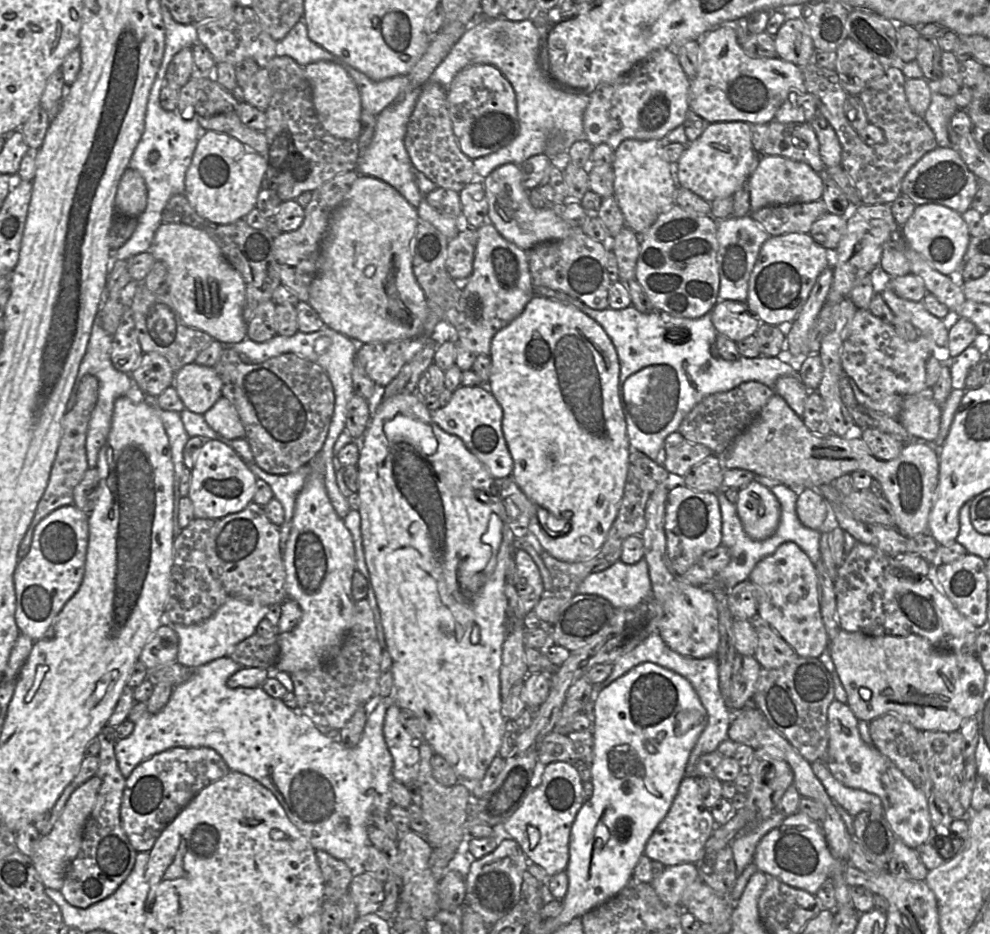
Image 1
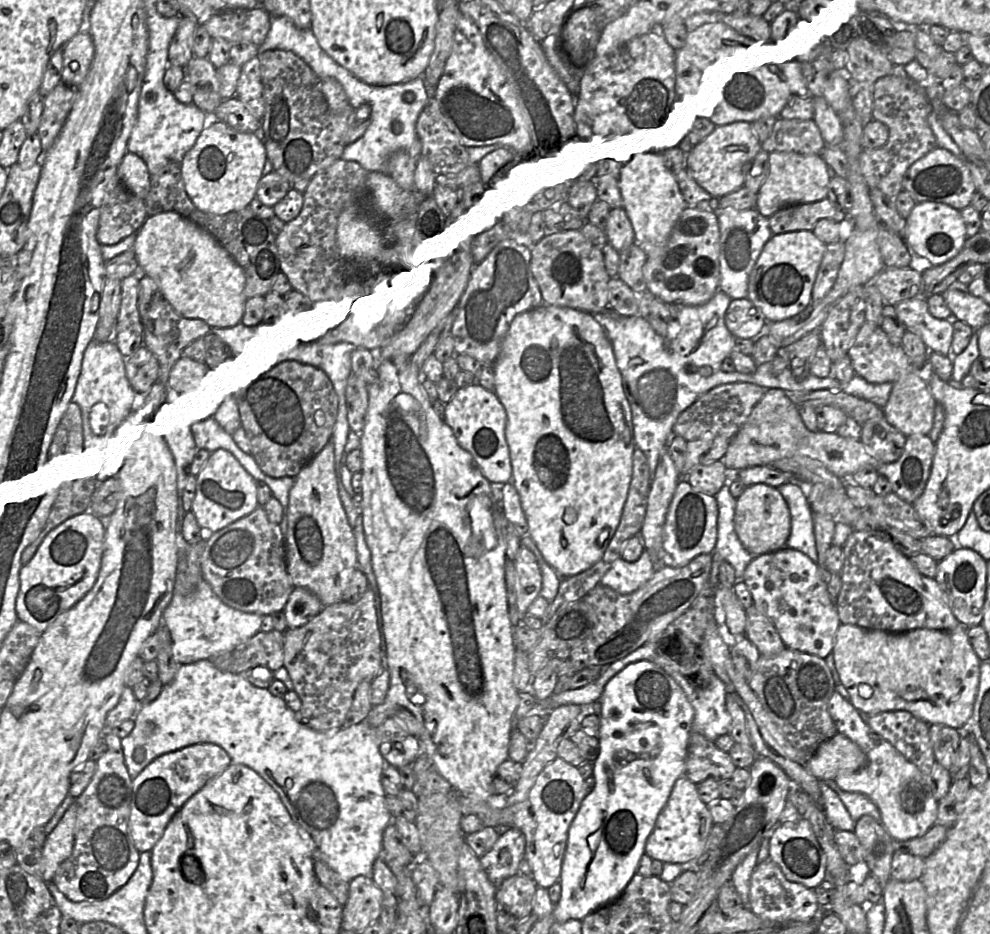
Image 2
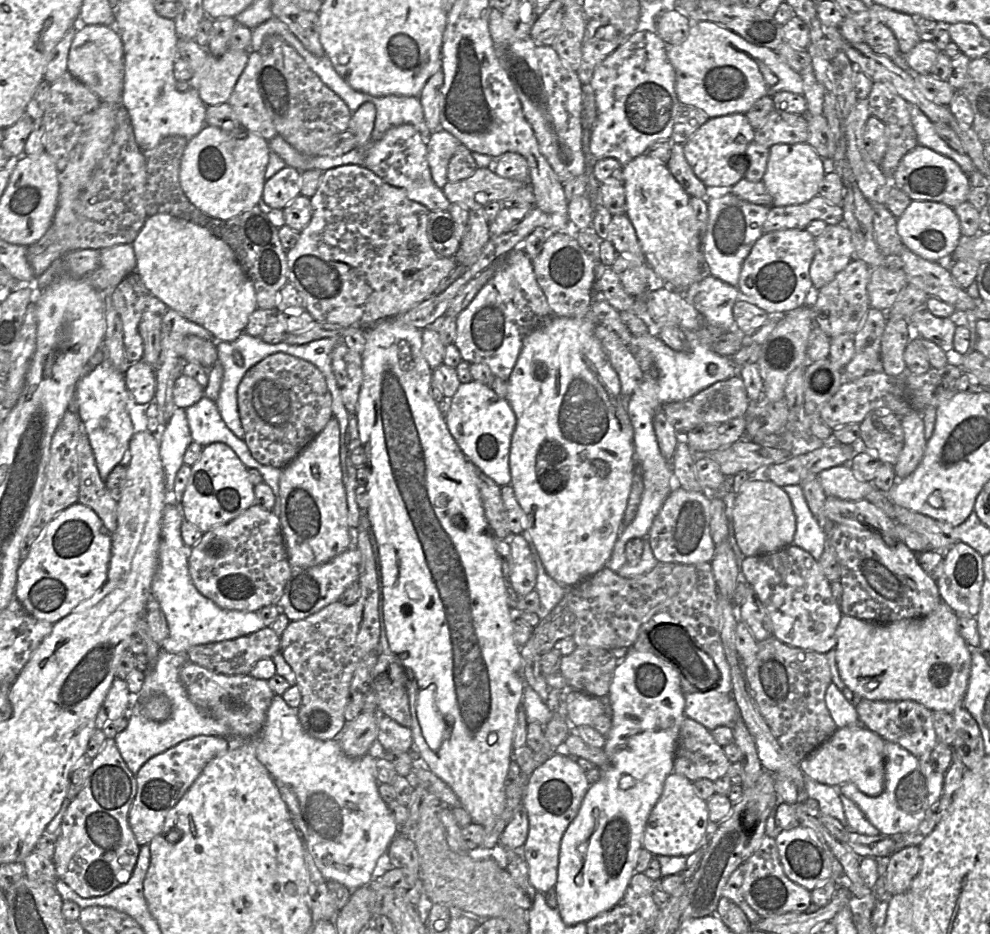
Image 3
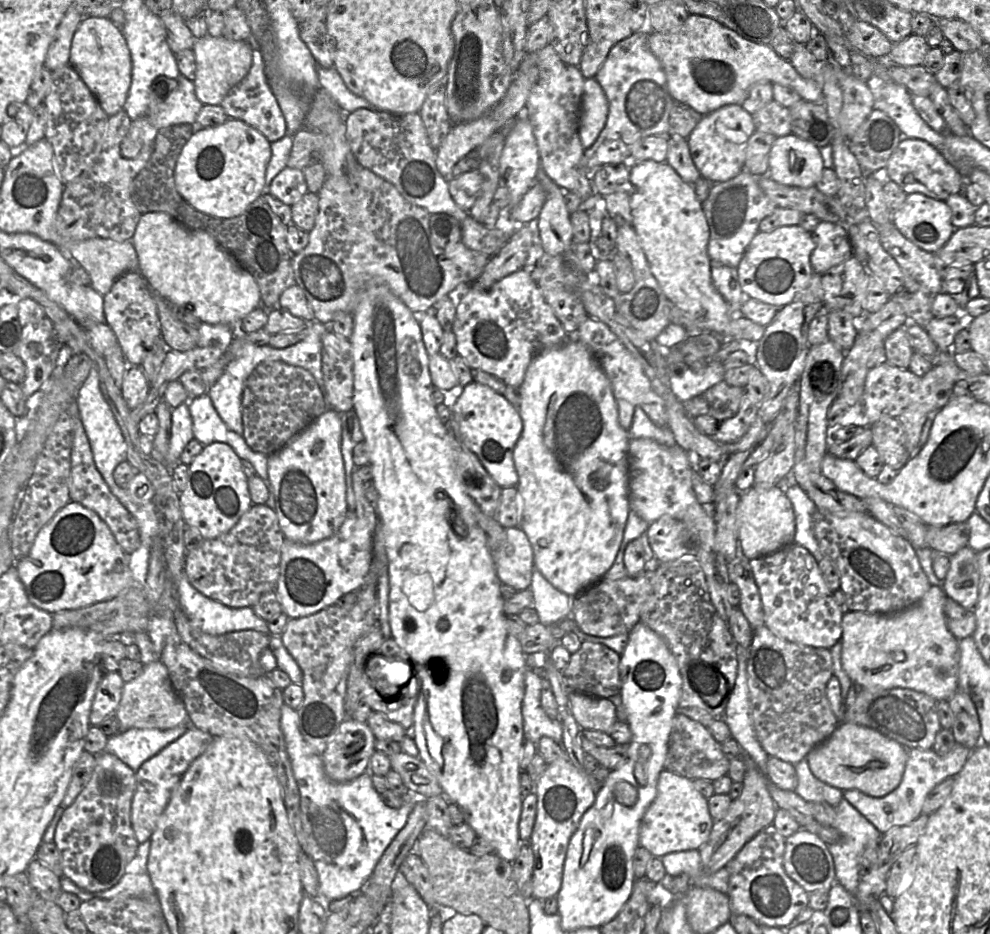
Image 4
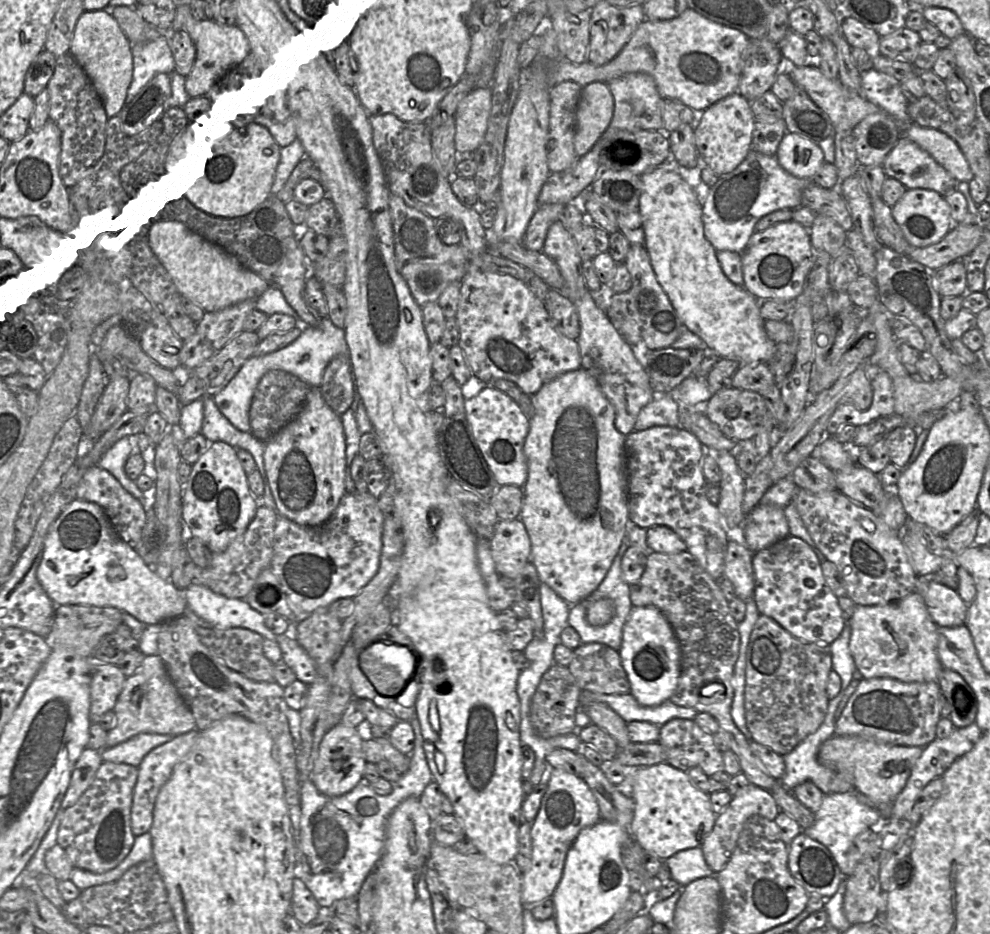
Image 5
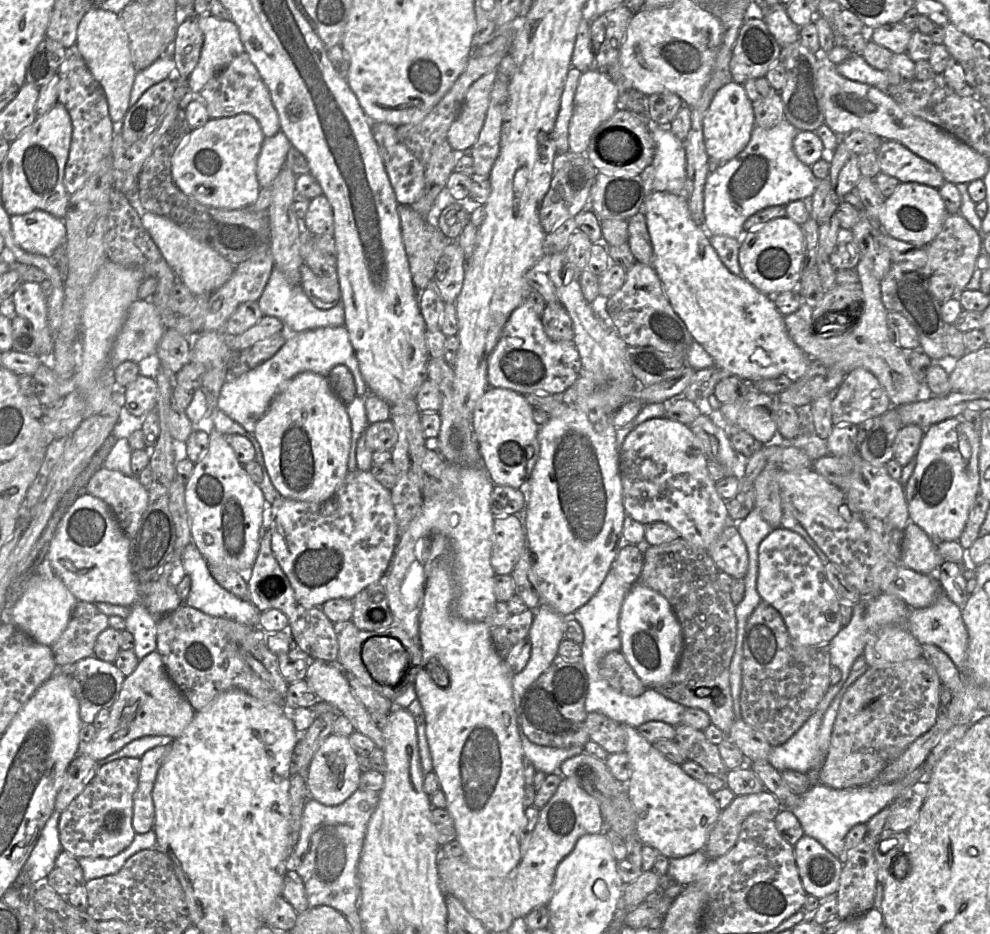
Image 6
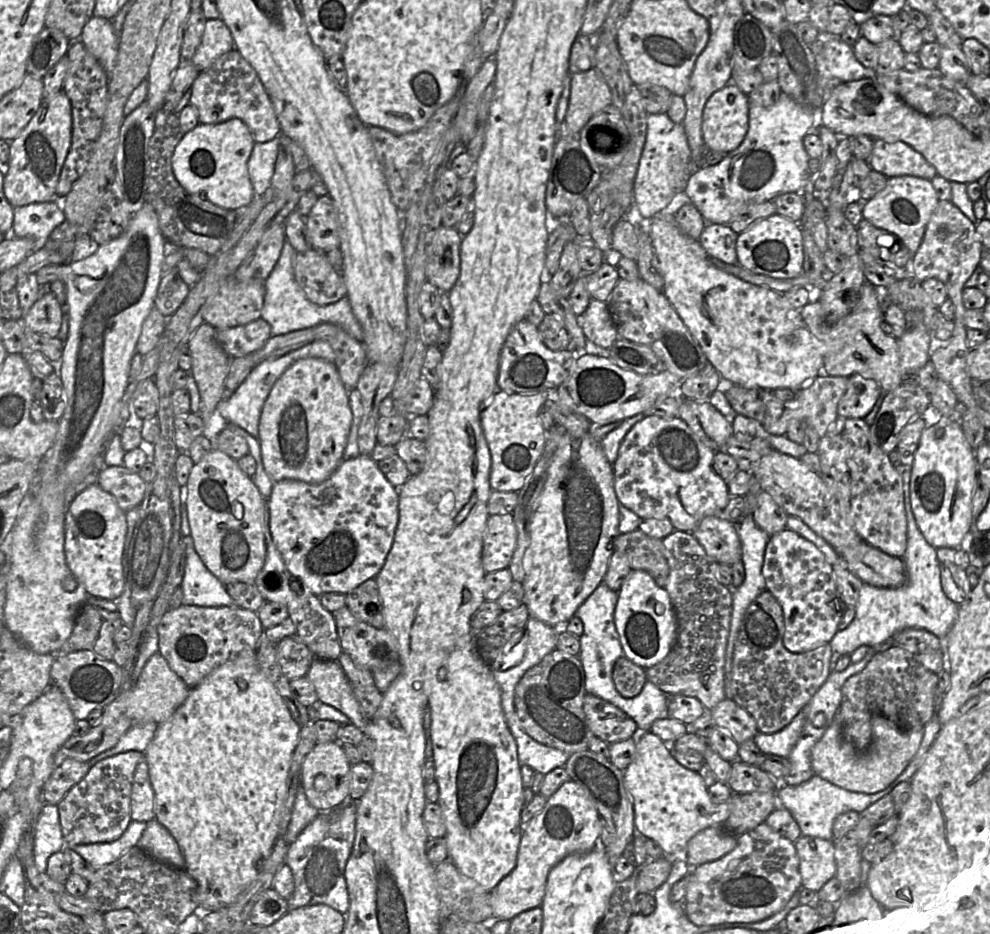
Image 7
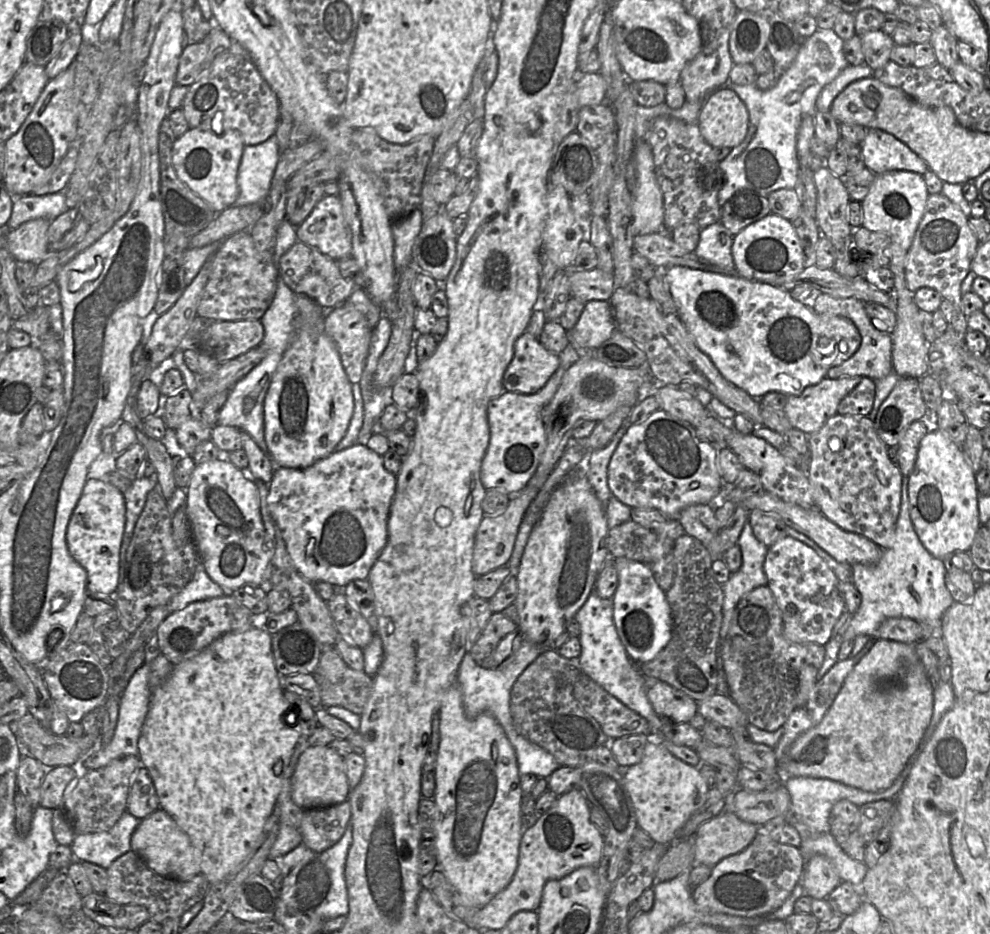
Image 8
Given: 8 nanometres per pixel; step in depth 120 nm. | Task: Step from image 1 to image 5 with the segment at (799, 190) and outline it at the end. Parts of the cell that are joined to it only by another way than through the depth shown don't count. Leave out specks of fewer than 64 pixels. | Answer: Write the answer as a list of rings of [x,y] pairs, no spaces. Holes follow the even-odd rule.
[[[786,132],[776,152],[783,169],[805,179],[813,175],[824,162],[824,152],[819,144],[794,132]]]

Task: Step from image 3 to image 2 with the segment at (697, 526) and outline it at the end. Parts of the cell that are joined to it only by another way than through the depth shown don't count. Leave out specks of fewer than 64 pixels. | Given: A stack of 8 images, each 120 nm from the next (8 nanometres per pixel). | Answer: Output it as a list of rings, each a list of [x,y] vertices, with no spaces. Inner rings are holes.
[[[679,481],[664,524],[662,560],[665,566],[682,567],[700,554],[711,554],[717,542],[717,519],[715,497],[696,490],[687,481]]]

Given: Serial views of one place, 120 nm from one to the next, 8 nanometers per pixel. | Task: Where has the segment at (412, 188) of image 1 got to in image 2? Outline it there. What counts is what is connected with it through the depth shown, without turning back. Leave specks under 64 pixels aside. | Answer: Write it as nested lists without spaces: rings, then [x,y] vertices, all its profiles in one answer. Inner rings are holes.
[[[346,69],[339,74],[351,82],[352,87],[343,87],[343,89],[355,100],[354,109],[356,110],[362,104],[371,106],[370,125],[360,139],[345,147],[341,160],[356,162],[368,173],[386,172],[388,159],[397,151],[407,152],[417,163],[421,157],[422,145],[416,132],[416,123],[420,113],[429,104],[423,78],[418,77],[409,82],[390,87],[373,87],[360,81]],[[408,92],[414,94],[415,99],[412,103],[404,101],[404,94]],[[395,122],[402,126],[402,131],[399,134],[395,134],[392,130]]]

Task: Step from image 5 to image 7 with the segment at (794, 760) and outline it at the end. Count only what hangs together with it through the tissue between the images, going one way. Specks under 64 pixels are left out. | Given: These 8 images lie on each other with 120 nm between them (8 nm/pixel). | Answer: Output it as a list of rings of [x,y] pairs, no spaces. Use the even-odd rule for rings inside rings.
[[[804,708],[789,725],[779,732],[773,734],[758,732],[753,740],[763,754],[788,758],[802,734],[805,721],[806,709]]]

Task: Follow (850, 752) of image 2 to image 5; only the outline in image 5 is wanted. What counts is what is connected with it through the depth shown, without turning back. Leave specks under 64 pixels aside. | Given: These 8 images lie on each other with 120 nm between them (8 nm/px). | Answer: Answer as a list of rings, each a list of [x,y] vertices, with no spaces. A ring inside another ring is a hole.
[[[833,735],[818,750],[817,761],[822,766],[842,775],[852,784],[853,791],[862,793],[877,804],[882,822],[891,818],[893,802],[903,790],[913,765],[924,747],[879,744],[859,736]]]

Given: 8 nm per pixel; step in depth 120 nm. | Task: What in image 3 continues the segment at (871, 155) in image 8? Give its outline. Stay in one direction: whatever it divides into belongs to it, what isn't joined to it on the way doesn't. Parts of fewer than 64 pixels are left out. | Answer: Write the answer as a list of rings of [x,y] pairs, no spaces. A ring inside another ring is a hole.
[[[920,144],[902,157],[890,181],[911,200],[942,202],[952,208],[967,200],[972,187],[969,175],[954,160]]]

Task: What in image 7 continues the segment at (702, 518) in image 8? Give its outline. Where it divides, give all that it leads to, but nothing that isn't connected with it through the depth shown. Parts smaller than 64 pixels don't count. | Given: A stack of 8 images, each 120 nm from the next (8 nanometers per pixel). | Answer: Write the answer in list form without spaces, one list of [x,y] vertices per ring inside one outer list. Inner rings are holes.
[[[721,515],[706,516],[692,531],[705,552],[719,564],[731,566],[741,560],[741,542],[737,525]]]

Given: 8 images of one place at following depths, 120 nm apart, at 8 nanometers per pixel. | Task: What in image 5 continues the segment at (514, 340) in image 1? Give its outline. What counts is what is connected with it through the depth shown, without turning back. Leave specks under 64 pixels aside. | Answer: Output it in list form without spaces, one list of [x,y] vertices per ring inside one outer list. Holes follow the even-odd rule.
[[[585,369],[569,371],[545,383],[533,396],[534,415],[530,419],[528,435],[524,443],[528,478],[522,487],[524,492],[520,520],[525,525],[531,541],[530,562],[535,566],[539,580],[553,589],[569,605],[579,603],[594,592],[605,578],[618,553],[626,532],[628,520],[627,461],[625,453],[626,436],[615,427],[615,409],[602,392],[596,379]]]

